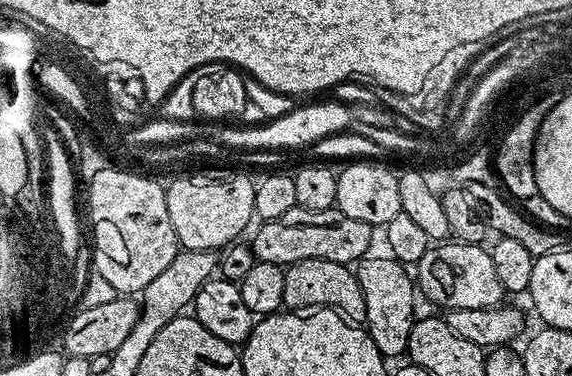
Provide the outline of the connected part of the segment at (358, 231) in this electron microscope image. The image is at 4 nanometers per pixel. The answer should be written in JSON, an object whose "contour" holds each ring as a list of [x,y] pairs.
{"contour":[[[297,205],[291,211],[285,212],[283,216],[264,221],[259,227],[260,230],[249,238],[250,248],[255,253],[255,261],[277,264],[284,268],[301,260],[333,260],[333,264],[351,266],[358,263],[359,259],[368,257],[370,250],[367,249],[371,246],[371,234],[373,234],[373,227],[369,224],[361,220],[353,220],[353,216],[345,216],[345,212],[337,208],[313,212],[309,208],[301,208]]]}

